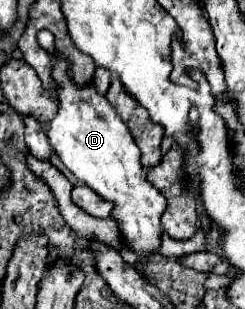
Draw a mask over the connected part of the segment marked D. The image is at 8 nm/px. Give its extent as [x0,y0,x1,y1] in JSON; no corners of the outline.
[38,29,166,259]

